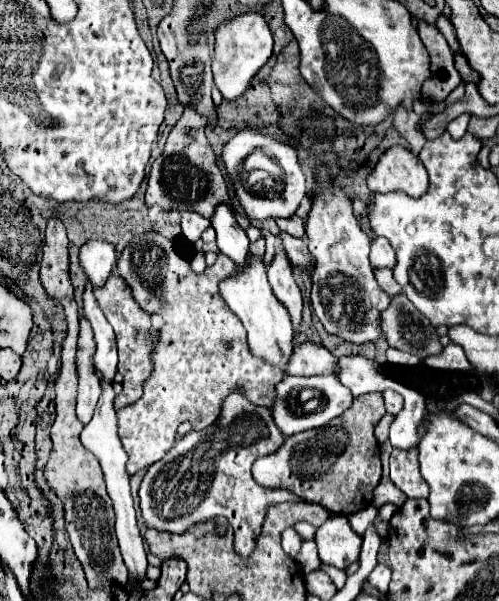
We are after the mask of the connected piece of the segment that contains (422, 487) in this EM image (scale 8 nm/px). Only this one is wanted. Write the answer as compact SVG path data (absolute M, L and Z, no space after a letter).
M394 450L390 456L390 478L408 498L426 498L426 482L420 476L418 450Z

